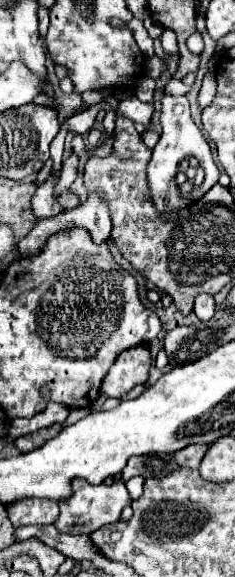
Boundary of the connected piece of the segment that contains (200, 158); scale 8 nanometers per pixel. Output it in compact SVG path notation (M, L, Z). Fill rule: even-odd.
M165 94L159 122L163 126L163 134L153 148L153 156L147 166L147 184L157 210L161 214L169 214L175 208L183 208L201 200L201 196L205 196L205 192L217 184L219 168L213 162L213 154L207 140L191 120L187 96Z

